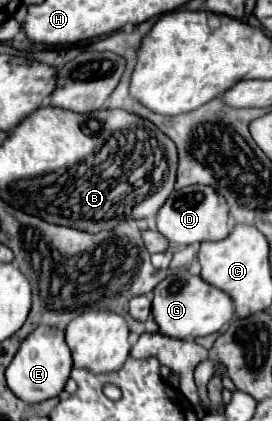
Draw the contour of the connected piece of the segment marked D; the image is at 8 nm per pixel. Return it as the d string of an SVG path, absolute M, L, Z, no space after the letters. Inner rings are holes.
M190 185L174 191L156 215L156 229L174 245L192 245L202 241L220 241L230 233L228 203L210 185Z

